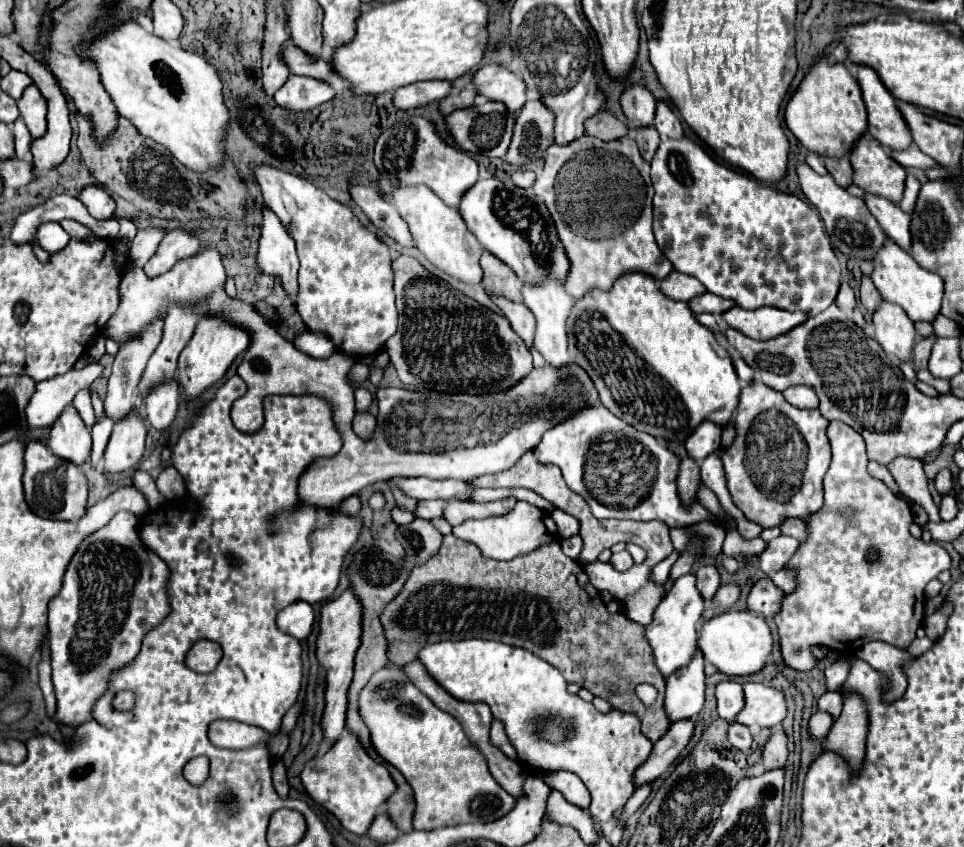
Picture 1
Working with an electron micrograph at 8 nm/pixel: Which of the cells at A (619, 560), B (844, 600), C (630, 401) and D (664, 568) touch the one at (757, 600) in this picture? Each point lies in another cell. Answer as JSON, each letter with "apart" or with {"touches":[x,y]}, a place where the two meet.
{"A":"apart","B":{"touches":[779,607]},"C":"apart","D":"apart"}

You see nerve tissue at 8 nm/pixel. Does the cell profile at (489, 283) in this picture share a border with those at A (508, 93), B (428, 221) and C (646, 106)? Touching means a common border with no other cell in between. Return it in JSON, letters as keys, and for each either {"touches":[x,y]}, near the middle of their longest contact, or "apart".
{"A":"apart","B":{"touches":[481,266]},"C":"apart"}

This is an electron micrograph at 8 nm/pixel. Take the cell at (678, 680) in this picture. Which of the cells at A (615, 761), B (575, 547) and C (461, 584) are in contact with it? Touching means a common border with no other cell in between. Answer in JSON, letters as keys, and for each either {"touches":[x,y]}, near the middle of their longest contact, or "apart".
{"A":"apart","B":"apart","C":{"touches":[663,703]}}

